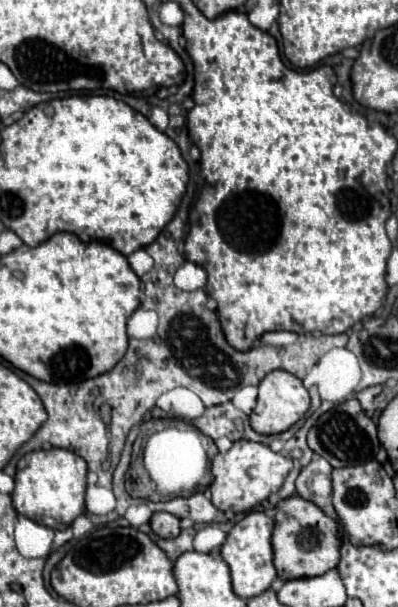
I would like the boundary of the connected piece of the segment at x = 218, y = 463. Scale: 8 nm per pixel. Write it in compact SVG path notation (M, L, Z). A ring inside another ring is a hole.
M237 440L233 442L233 448L229 452L219 452L213 458L211 470L215 478L211 484L211 494L213 494L211 500L223 512L225 510L247 512L253 506L267 500L271 494L279 492L291 468L293 468L293 460L273 452L269 446L249 440Z

